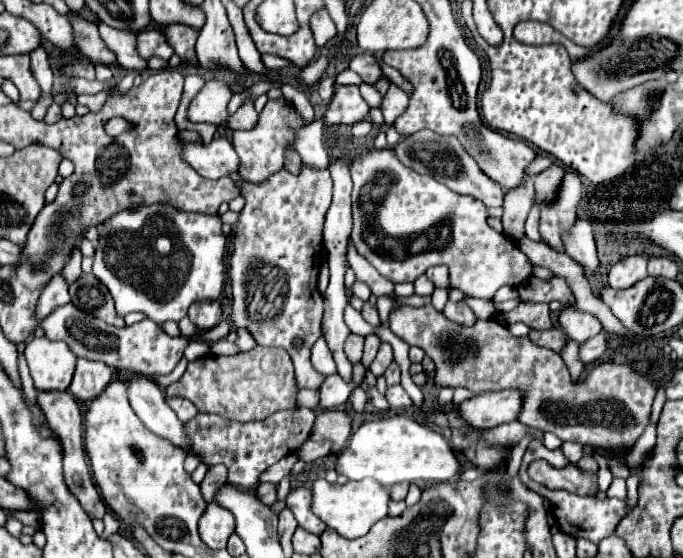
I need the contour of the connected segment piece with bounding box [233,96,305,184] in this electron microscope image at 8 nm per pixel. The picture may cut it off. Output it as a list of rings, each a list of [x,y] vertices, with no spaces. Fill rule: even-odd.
[[[283,96],[277,100],[267,100],[263,112],[259,114],[259,122],[251,130],[233,130],[233,148],[241,160],[239,176],[243,182],[249,184],[261,184],[275,172],[279,172],[285,164],[285,154],[289,148],[295,148],[295,136],[297,130],[301,130],[305,124],[301,124],[301,116],[297,116],[297,110],[289,100]]]

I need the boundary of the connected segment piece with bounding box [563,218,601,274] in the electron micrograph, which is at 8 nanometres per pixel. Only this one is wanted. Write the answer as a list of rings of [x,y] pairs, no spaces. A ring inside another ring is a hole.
[[[579,218],[577,224],[571,228],[571,232],[563,236],[563,242],[565,242],[565,252],[577,264],[587,268],[591,274],[599,274],[601,262],[599,262],[599,256],[597,256],[593,228],[591,228],[589,220]]]

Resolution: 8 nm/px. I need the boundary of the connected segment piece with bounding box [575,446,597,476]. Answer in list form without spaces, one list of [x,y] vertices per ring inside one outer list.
[[[585,446],[585,456],[583,456],[575,466],[581,468],[583,474],[593,474],[593,476],[595,476],[595,474],[597,474],[597,462],[591,458],[591,450],[593,450],[593,448]]]

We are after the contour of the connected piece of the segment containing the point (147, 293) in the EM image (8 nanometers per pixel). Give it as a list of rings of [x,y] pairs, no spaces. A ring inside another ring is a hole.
[[[151,204],[151,206],[143,206],[143,208],[137,208],[137,210],[123,210],[115,216],[111,216],[107,222],[103,222],[99,226],[99,232],[101,232],[101,238],[97,242],[97,252],[95,252],[95,262],[93,262],[93,274],[109,288],[113,300],[115,300],[115,308],[117,308],[117,314],[119,316],[127,316],[129,312],[143,312],[147,318],[155,320],[157,324],[163,324],[163,322],[179,322],[181,318],[187,316],[187,310],[193,302],[197,300],[217,300],[221,290],[223,290],[223,280],[225,280],[225,264],[223,264],[223,258],[225,258],[225,250],[227,250],[227,240],[221,232],[221,222],[219,222],[219,216],[205,216],[205,214],[187,214],[187,212],[179,212],[167,204]]]

